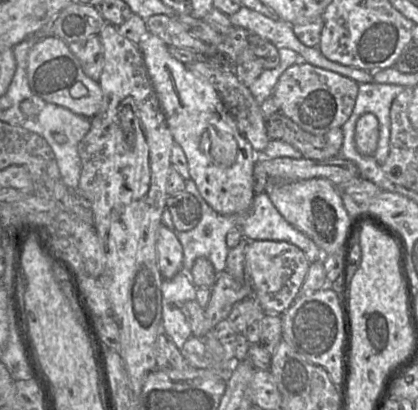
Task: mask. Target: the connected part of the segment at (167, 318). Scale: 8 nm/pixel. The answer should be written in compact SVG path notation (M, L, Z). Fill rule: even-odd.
M180 271L173 278L163 280L162 325L174 345L181 350L187 339L192 336L191 328L182 312L182 305L194 301L197 287L191 281L187 271Z

